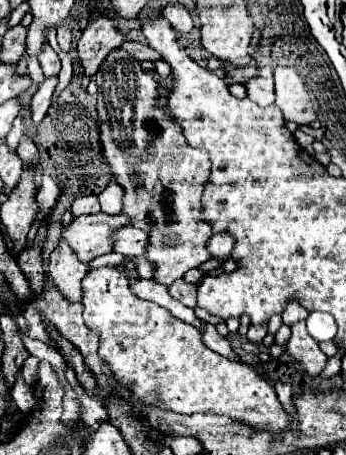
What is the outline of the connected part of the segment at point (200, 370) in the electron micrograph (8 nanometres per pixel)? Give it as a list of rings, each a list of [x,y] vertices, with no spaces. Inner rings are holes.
[[[97,268],[89,270],[83,278],[83,320],[89,328],[101,332],[101,346],[99,356],[107,360],[109,370],[113,376],[133,392],[135,400],[141,400],[149,406],[157,406],[171,412],[217,412],[229,414],[231,418],[243,420],[253,428],[265,428],[269,432],[285,430],[287,414],[277,400],[273,386],[253,368],[241,362],[231,362],[213,350],[209,350],[203,340],[201,332],[193,326],[173,318],[165,308],[137,298],[131,288],[129,280],[115,268]]]

